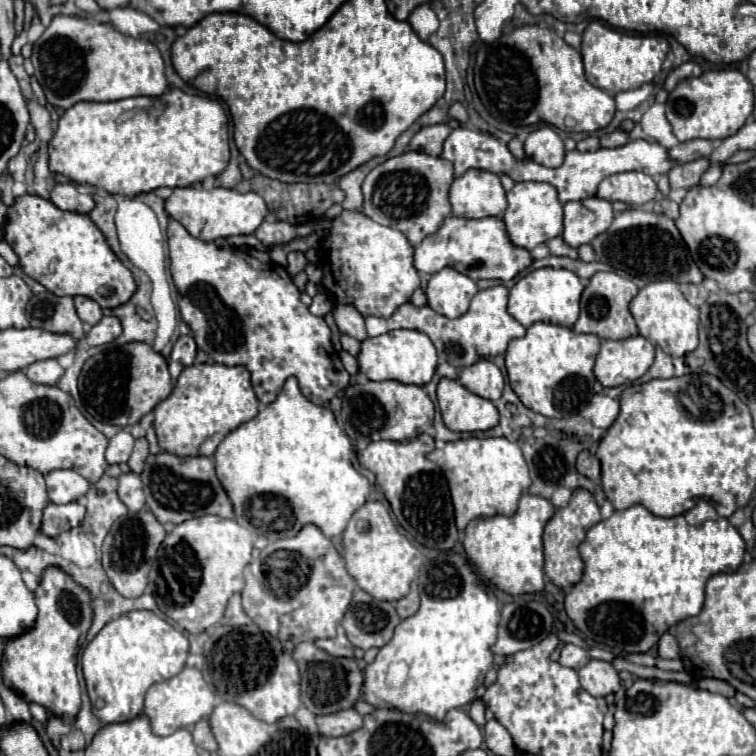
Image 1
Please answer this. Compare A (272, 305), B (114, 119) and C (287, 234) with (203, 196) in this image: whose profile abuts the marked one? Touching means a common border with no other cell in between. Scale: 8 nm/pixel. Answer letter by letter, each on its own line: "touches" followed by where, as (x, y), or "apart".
A: touches (193, 235)
B: touches (186, 186)
C: touches (260, 224)

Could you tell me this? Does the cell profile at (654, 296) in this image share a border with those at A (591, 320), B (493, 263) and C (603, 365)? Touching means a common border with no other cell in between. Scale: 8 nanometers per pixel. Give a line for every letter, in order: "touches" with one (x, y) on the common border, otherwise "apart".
A: touches (631, 313)
B: apart
C: touches (648, 339)

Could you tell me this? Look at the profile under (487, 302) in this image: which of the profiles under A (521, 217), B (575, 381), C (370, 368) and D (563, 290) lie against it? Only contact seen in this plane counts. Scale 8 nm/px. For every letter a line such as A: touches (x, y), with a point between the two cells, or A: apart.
A: apart
B: touches (513, 339)
C: touches (415, 330)
D: touches (512, 315)

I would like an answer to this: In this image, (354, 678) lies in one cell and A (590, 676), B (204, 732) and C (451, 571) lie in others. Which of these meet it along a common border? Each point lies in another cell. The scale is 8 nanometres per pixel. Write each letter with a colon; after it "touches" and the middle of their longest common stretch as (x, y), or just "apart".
A: apart
B: apart
C: touches (363, 681)

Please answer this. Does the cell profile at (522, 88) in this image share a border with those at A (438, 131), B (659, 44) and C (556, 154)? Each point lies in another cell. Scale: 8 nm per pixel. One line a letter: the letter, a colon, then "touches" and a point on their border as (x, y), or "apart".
A: apart
B: touches (588, 80)
C: touches (550, 125)

